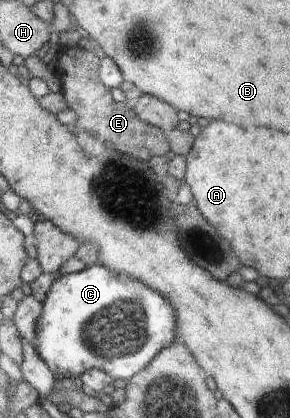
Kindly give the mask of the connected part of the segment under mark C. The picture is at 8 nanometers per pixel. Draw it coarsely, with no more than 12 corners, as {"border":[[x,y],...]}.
{"border":[[97,263],[62,274],[38,350],[59,379],[127,384],[175,340],[175,310]]}

